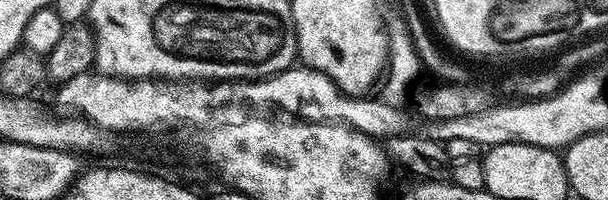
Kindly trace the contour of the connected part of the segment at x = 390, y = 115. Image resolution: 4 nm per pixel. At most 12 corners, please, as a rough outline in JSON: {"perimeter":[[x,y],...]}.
{"perimeter":[[304,65],[240,84],[306,123],[343,123],[378,141],[410,130],[408,110],[344,95]]}

